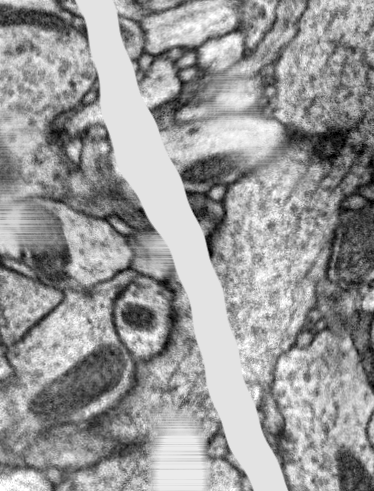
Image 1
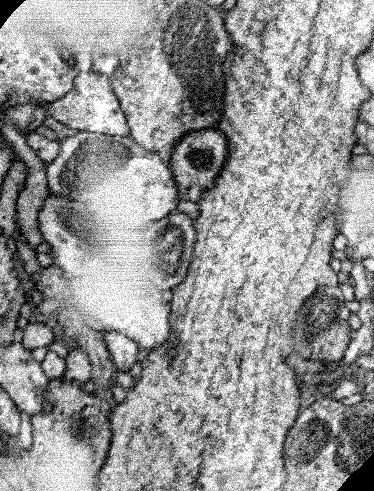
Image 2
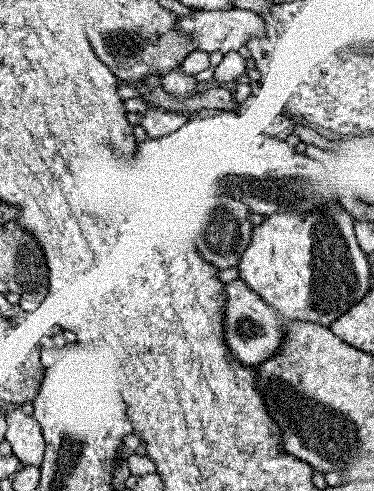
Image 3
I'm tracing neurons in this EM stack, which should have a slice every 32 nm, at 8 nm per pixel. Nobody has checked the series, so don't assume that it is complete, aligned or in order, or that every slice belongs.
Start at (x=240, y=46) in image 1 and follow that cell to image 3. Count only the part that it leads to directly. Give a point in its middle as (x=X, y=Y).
(x=182, y=85)

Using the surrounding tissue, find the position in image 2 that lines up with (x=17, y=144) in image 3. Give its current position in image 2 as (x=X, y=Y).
(x=248, y=411)

